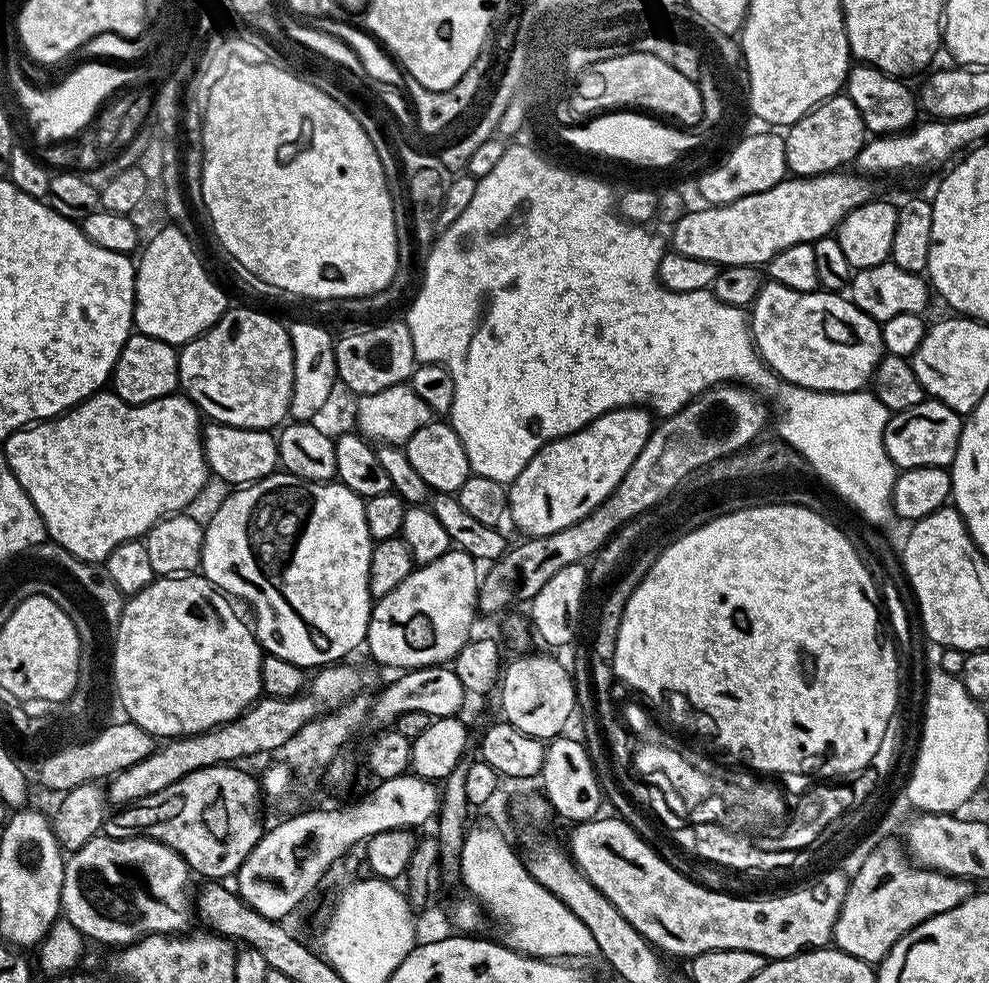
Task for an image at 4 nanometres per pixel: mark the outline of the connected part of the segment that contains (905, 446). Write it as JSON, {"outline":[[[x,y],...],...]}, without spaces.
{"outline":[[[926,398],[918,406],[910,406],[910,410],[889,415],[884,431],[884,449],[900,470],[922,466],[948,468],[958,450],[961,427],[961,413],[950,410],[950,406],[940,400]]]}

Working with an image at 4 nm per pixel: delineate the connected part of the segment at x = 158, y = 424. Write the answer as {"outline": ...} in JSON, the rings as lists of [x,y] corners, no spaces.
{"outline":[[[101,390],[94,396],[87,396],[81,404],[75,404],[61,416],[54,416],[51,420],[41,420],[29,427],[20,428],[12,433],[2,444],[2,455],[8,460],[10,470],[14,478],[26,490],[30,502],[38,510],[38,514],[44,523],[44,530],[49,541],[53,540],[57,549],[69,552],[80,560],[87,560],[92,564],[103,562],[122,542],[130,542],[147,536],[149,530],[164,519],[165,516],[174,516],[183,513],[200,496],[200,491],[208,484],[210,479],[210,469],[208,460],[204,456],[204,438],[202,435],[202,413],[187,396],[183,394],[173,394],[163,396],[154,402],[145,404],[127,404],[122,398],[118,398],[115,392],[111,390]]]}

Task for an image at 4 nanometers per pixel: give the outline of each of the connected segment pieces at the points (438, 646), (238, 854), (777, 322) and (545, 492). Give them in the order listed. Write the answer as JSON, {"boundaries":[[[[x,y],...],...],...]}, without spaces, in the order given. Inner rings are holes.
{"boundaries":[[[[449,550],[434,562],[413,567],[412,573],[398,586],[394,586],[390,594],[379,597],[373,603],[366,641],[369,654],[378,663],[385,664],[388,668],[396,668],[395,670],[431,668],[455,661],[462,646],[466,646],[473,635],[472,623],[476,620],[476,612],[478,613],[476,568],[477,561],[459,550]]],[[[216,764],[212,768],[203,768],[194,774],[186,774],[174,786],[166,786],[158,794],[150,794],[150,798],[142,798],[137,804],[129,804],[117,816],[109,815],[102,829],[103,835],[114,838],[127,836],[148,836],[151,840],[162,842],[182,856],[189,869],[200,878],[223,881],[224,876],[235,877],[239,873],[242,862],[254,850],[261,836],[266,831],[266,824],[260,821],[260,800],[262,789],[260,781],[254,775],[243,772],[243,767],[232,764]]],[[[765,283],[758,298],[750,306],[750,327],[756,349],[764,363],[787,384],[809,388],[815,392],[863,392],[871,385],[876,367],[885,356],[881,321],[870,318],[858,306],[852,304],[847,295],[817,290],[799,292],[790,286]]],[[[643,407],[616,408],[574,434],[551,440],[508,488],[507,515],[513,526],[529,538],[554,534],[586,518],[622,482],[653,427],[653,417]]]]}

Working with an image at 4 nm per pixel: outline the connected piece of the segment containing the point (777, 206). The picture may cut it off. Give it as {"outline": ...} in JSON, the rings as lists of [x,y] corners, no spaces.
{"outline":[[[852,170],[827,172],[821,176],[785,178],[782,182],[778,182],[778,186],[770,186],[770,190],[762,190],[758,194],[746,194],[746,198],[738,198],[729,204],[699,206],[700,208],[694,209],[693,212],[692,209],[685,211],[683,218],[671,229],[671,247],[690,258],[702,258],[717,266],[767,265],[768,261],[774,258],[774,254],[786,250],[786,246],[812,244],[818,238],[833,235],[844,221],[847,212],[852,212],[873,199],[873,181],[867,175],[848,171]]]}

